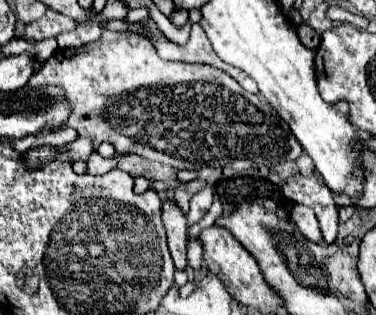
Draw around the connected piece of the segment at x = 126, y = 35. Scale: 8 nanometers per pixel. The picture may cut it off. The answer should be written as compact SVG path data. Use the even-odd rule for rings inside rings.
M104 30L102 40L72 50L58 50L30 78L28 86L62 86L72 104L72 116L64 128L72 126L80 136L90 136L96 146L112 142L120 154L138 154L142 158L174 166L178 170L200 170L206 166L228 166L236 158L250 158L256 164L274 166L282 160L296 160L304 154L300 142L290 134L288 124L260 96L246 92L224 70L206 64L166 62L158 56L146 36L130 32Z

